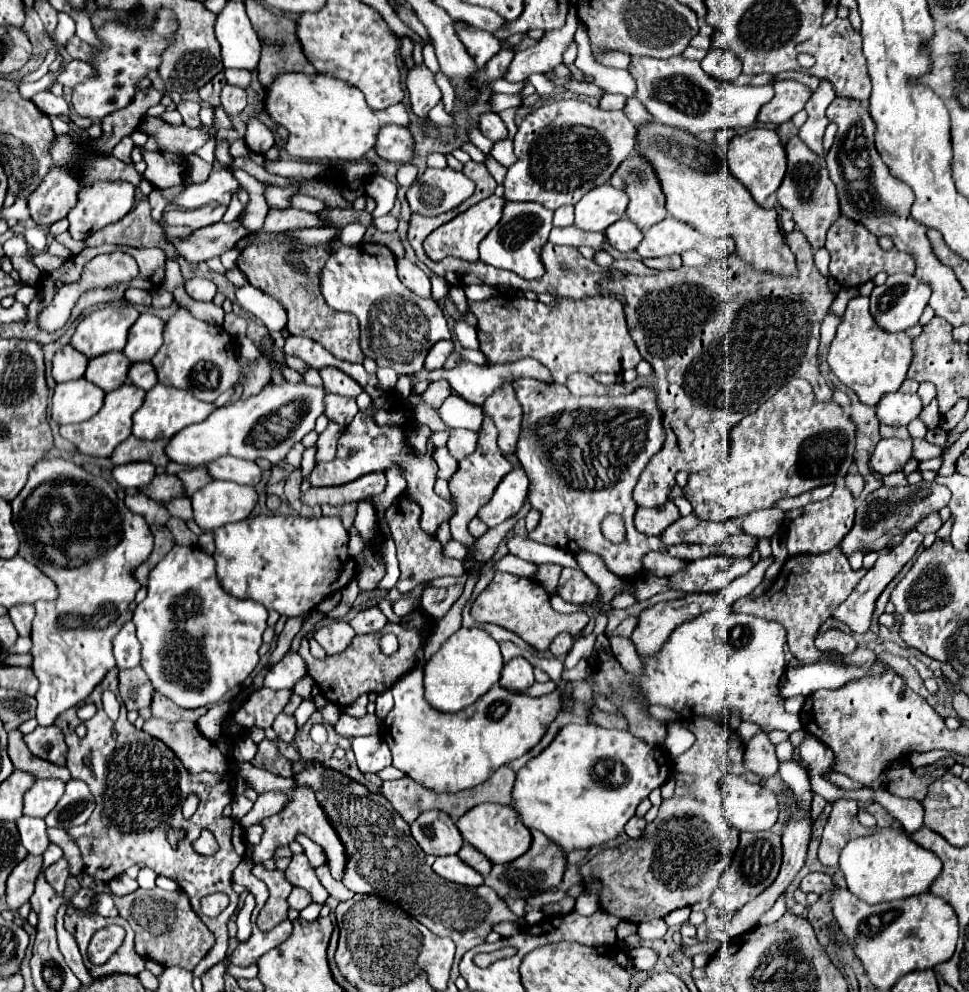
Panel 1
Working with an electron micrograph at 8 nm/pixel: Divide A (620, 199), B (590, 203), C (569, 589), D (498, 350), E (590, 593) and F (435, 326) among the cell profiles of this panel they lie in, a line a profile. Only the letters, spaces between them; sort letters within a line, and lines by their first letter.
A B
C E
D
F

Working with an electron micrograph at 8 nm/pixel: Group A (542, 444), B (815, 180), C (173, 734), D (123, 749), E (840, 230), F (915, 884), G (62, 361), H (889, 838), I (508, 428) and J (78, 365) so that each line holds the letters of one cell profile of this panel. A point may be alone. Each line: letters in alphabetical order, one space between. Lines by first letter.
A
B
C
D
E
F H
G J
I

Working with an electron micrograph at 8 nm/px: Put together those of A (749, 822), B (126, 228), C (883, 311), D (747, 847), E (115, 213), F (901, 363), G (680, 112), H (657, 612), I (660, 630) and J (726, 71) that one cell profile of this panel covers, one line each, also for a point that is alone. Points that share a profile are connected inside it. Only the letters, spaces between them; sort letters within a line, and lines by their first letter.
A
B
C
D
E
F
G
H I
J

